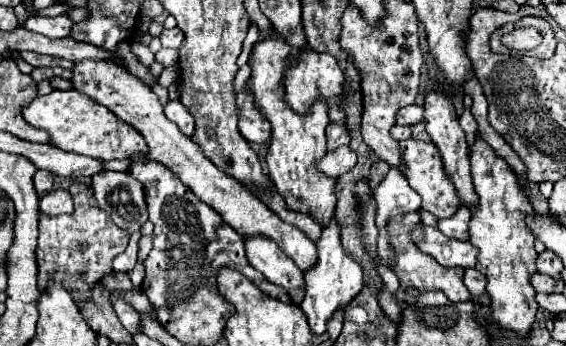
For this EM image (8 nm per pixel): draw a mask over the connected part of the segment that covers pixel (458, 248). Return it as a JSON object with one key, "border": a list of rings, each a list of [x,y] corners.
{"border":[[[417,223],[411,231],[411,239],[417,247],[433,255],[445,267],[475,267],[477,249],[469,241],[459,241],[443,235],[437,227]]]}

